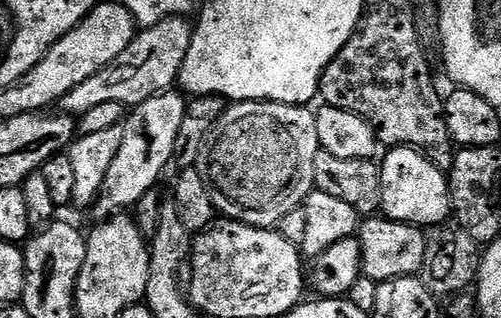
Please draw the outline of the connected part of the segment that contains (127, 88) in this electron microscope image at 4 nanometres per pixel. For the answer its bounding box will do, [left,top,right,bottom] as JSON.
[58,16,194,116]

